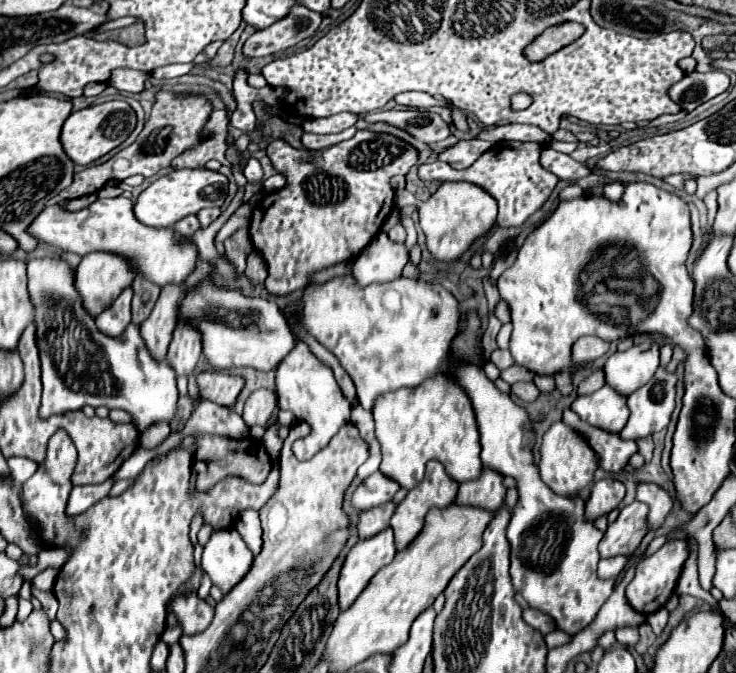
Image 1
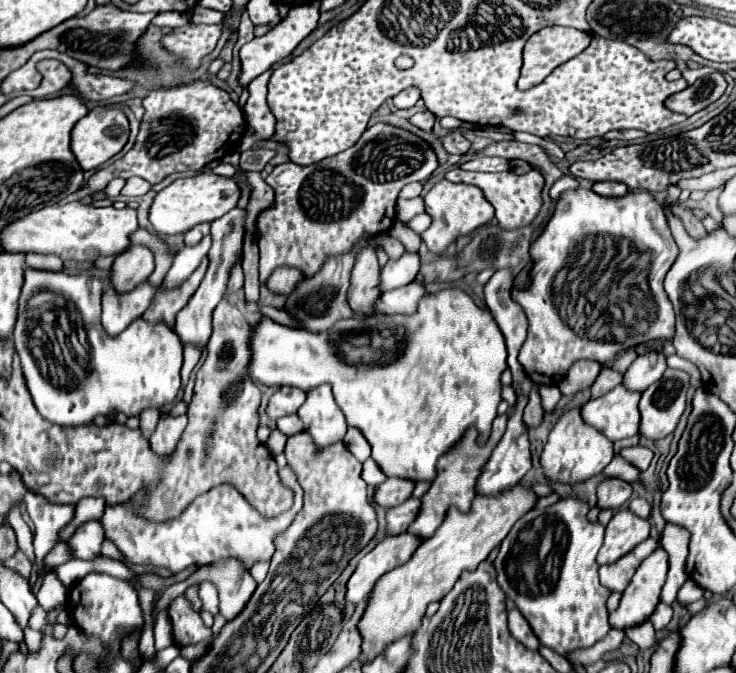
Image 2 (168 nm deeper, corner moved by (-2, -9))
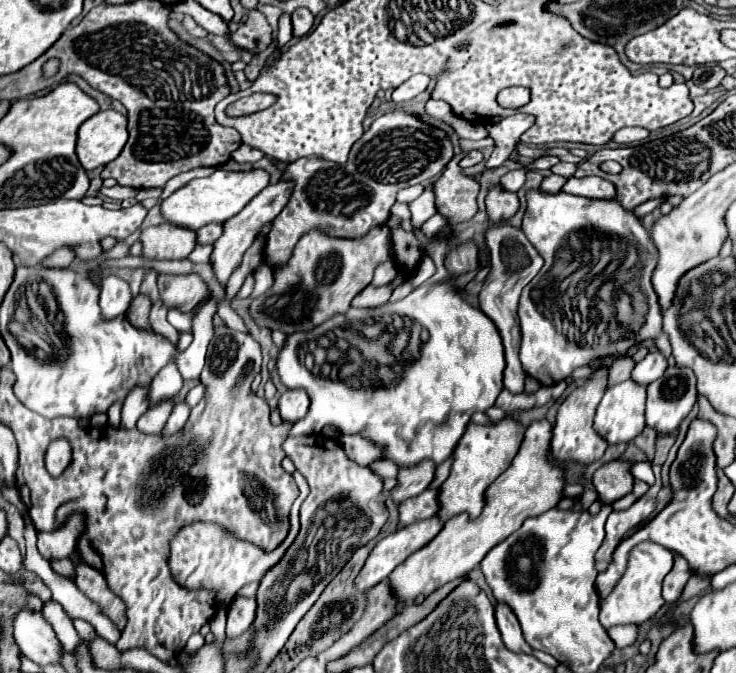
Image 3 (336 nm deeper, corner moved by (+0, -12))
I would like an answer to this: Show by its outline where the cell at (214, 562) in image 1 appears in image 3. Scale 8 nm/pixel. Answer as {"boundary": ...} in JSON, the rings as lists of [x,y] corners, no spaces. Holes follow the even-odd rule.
{"boundary":[[[237,596],[233,599],[227,612],[226,635],[228,638],[238,637],[252,624],[256,614],[256,600]]]}

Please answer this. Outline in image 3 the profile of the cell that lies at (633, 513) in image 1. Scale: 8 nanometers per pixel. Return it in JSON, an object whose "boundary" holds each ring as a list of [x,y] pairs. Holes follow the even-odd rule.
{"boundary":[[[641,496],[631,508],[621,510],[621,512],[611,512],[605,524],[605,540],[601,544],[601,548],[595,554],[595,562],[597,562],[597,570],[603,572],[609,564],[611,564],[611,556],[613,550],[617,548],[617,544],[631,532],[635,530],[641,522],[645,522],[649,518],[649,514],[655,510],[657,500],[651,496]]]}

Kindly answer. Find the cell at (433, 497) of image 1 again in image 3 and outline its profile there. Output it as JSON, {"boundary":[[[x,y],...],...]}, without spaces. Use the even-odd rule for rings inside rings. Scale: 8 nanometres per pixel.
{"boundary":[[[509,416],[489,426],[469,424],[467,432],[463,434],[463,438],[459,440],[453,452],[455,462],[451,466],[451,474],[441,486],[441,492],[439,492],[441,510],[437,516],[449,520],[457,512],[467,512],[469,518],[475,518],[477,514],[481,514],[485,506],[485,490],[501,472],[509,468],[511,460],[515,458],[515,452],[519,452],[523,434],[525,434],[525,426]]]}

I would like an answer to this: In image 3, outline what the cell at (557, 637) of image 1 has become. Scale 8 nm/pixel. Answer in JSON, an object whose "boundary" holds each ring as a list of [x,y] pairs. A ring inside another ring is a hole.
{"boundary":[[[627,624],[627,626],[611,628],[611,630],[609,630],[609,636],[613,638],[613,642],[615,642],[615,646],[617,646],[617,648],[631,646],[631,644],[637,640],[637,626]]]}

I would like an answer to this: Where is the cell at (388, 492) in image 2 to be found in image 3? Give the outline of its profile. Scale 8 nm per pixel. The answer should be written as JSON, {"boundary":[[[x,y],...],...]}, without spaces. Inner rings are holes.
{"boundary":[[[415,464],[413,468],[401,468],[397,476],[397,486],[391,490],[391,498],[401,504],[407,498],[421,494],[435,478],[435,464]]]}

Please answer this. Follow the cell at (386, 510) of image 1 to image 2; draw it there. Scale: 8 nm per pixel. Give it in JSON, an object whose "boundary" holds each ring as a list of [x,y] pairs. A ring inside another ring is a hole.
{"boundary":[[[407,499],[405,503],[397,505],[397,507],[391,507],[387,511],[387,535],[399,535],[403,531],[407,531],[409,523],[415,519],[417,515],[417,509],[419,509],[419,499]]]}

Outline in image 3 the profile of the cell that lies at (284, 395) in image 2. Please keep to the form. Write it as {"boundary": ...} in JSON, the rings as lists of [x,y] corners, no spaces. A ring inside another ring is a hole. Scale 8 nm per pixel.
{"boundary":[[[295,388],[295,390],[287,390],[281,400],[279,400],[279,412],[281,412],[281,418],[283,420],[289,420],[289,422],[297,422],[301,420],[307,410],[309,410],[309,396],[303,388]]]}

